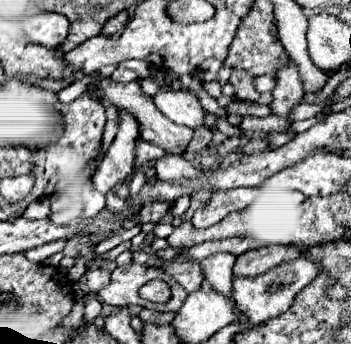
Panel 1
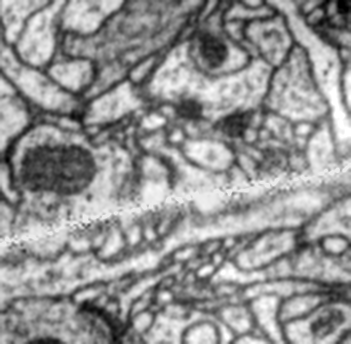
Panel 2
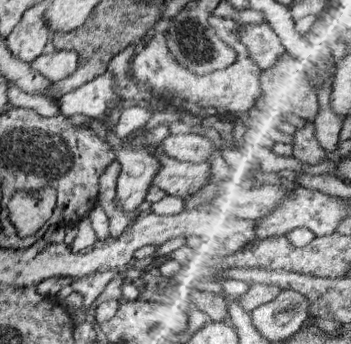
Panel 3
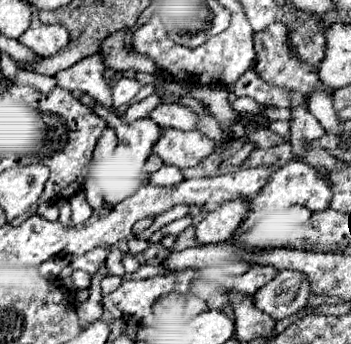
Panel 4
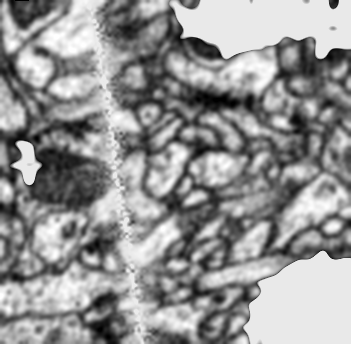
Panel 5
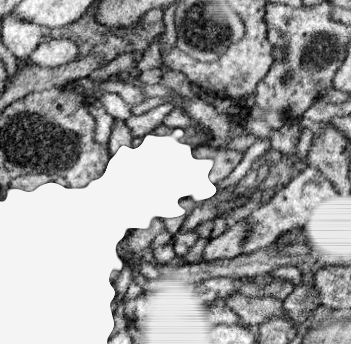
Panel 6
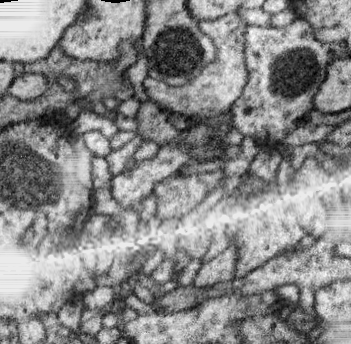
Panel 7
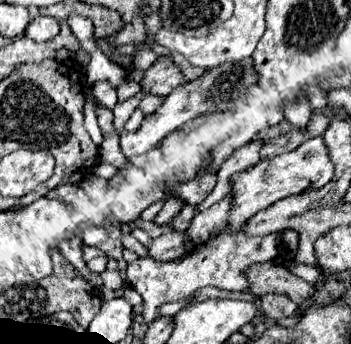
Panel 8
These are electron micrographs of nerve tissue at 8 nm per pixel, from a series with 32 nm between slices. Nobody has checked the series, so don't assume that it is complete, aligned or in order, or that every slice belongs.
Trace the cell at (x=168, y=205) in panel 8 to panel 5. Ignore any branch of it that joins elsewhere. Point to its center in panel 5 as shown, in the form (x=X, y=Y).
(x=176, y=265)

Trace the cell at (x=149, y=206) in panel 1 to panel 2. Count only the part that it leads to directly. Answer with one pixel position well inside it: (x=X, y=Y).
(x=192, y=252)

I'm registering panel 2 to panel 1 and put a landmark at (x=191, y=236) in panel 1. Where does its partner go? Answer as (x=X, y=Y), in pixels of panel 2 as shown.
(x=235, y=277)

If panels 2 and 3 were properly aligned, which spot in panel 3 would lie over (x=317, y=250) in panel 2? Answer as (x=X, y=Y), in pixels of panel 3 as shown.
(x=283, y=241)

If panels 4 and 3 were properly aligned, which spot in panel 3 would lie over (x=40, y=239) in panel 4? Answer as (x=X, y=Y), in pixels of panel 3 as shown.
(x=44, y=260)

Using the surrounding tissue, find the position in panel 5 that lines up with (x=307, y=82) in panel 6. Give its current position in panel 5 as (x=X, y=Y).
(x=319, y=87)

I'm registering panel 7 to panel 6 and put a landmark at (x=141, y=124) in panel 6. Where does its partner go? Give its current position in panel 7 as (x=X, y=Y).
(x=120, y=160)

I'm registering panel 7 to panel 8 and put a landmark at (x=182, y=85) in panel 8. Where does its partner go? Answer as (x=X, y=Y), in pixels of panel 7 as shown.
(x=170, y=135)

